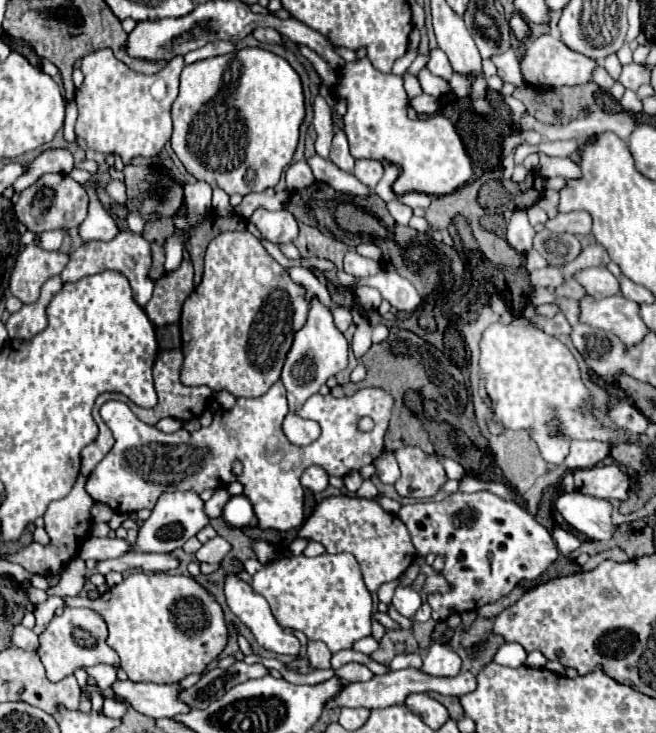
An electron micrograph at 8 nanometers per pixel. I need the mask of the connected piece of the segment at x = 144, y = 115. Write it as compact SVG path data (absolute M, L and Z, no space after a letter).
M105 51L85 55L81 59L85 81L75 91L79 107L75 133L95 151L119 153L125 165L129 165L133 157L149 159L157 155L171 137L171 105L177 97L181 69L183 57L169 61L155 75L141 75L129 71L115 57L107 57Z

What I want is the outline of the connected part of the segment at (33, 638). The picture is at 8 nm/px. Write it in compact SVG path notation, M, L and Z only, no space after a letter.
M17 625L13 629L13 645L27 649L27 651L35 651L37 649L37 635L31 629L25 629L23 625Z

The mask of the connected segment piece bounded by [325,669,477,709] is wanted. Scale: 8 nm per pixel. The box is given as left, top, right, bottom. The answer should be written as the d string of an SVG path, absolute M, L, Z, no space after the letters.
M401 669L401 671L391 671L387 675L375 675L371 681L367 683L349 683L347 687L343 687L333 699L329 699L325 703L327 709L341 709L341 707L365 707L365 709L377 709L377 707L389 707L389 705L397 705L397 703L403 703L405 697L409 693L429 693L429 691L435 691L435 693L441 693L441 695L455 695L455 697L461 697L469 691L473 691L477 687L477 679L473 673L465 671L465 673L459 673L457 677L453 679L445 679L445 677L431 677L431 675L425 675L423 671L419 669Z

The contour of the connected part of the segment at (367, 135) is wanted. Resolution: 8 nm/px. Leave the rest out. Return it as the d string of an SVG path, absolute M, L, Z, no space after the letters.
M369 59L351 61L345 67L337 69L335 73L337 73L335 97L347 103L347 113L343 115L343 123L345 123L343 131L347 135L351 155L355 159L375 159L375 161L387 161L387 163L397 165L401 169L397 181L393 183L393 191L397 195L411 193L411 191L419 191L427 195L447 195L471 179L473 175L471 159L465 153L465 147L449 119L445 119L443 115L433 115L433 117L411 121L407 117L407 95L405 95L403 81L399 75L393 75L393 73L385 75L377 71L369 63Z

